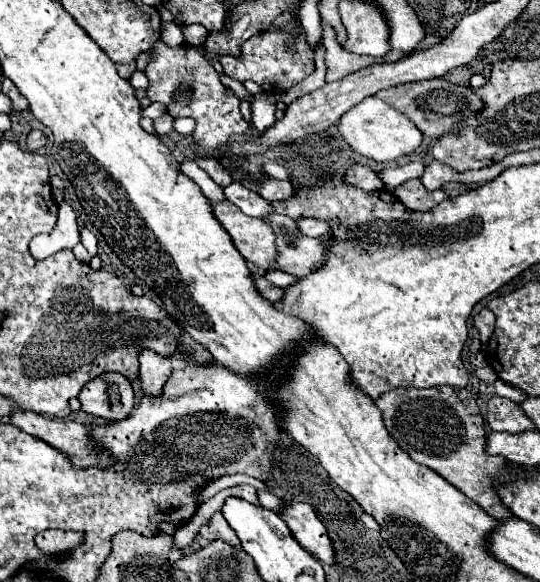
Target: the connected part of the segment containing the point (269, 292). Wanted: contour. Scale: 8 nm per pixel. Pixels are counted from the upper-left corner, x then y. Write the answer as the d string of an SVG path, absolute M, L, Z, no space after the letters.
M263 277L255 278L254 282L258 292L268 301L275 303L277 300L281 300L281 296L283 296L281 288L272 285Z

